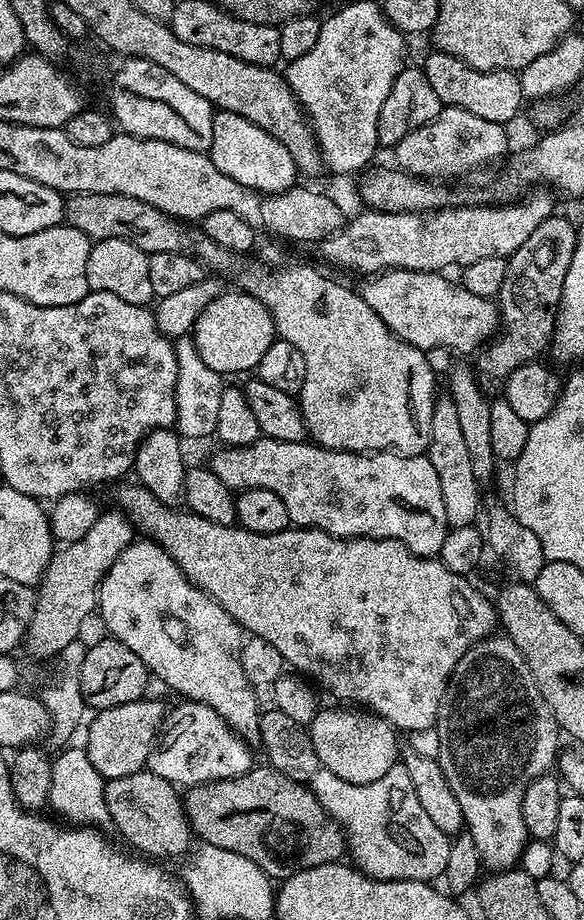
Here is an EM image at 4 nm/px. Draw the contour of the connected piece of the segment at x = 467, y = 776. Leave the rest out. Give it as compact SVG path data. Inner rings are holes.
M493 634L487 640L479 640L458 662L458 666L452 672L452 678L448 686L448 691L444 694L444 702L440 705L440 715L438 717L438 731L440 734L440 754L439 761L442 770L446 774L446 782L450 782L450 790L454 790L454 798L458 798L458 806L462 806L464 815L464 825L466 834L474 838L474 846L478 846L481 865L493 873L507 872L515 869L521 863L526 845L530 837L526 830L526 822L522 812L522 798L530 786L540 776L549 771L548 768L557 763L558 747L556 748L556 732L558 725L552 716L551 710L542 698L538 686L532 677L532 671L529 670L528 664L524 661L524 655L512 645L512 641L504 634Z

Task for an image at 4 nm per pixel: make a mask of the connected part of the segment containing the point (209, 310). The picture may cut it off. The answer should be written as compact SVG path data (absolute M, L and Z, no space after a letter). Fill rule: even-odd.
M239 290L221 291L214 302L210 302L198 314L196 325L192 328L190 339L196 343L198 354L210 370L221 374L227 372L248 372L259 369L262 354L270 350L272 341L277 339L276 327L271 314L248 292Z

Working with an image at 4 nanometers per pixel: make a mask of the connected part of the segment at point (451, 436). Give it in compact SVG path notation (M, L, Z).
M448 394L441 395L434 406L432 441L426 453L429 462L438 470L438 482L442 482L442 502L446 502L446 522L449 529L467 524L476 524L480 512L480 485L474 478L474 465L466 450L462 425L458 422L458 406Z

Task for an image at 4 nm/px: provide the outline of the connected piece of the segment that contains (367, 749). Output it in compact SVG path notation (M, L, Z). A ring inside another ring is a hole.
M322 708L317 711L308 726L315 753L318 754L321 765L337 774L343 781L355 784L377 781L398 762L399 735L392 725L375 713L356 708L349 709Z

